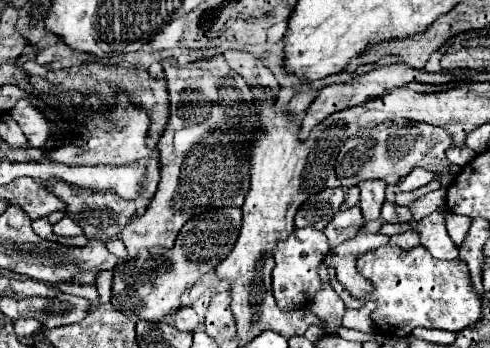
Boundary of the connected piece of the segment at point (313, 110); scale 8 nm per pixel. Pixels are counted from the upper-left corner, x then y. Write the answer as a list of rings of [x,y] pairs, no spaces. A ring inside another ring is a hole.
[[[391,64],[391,66],[377,66],[361,76],[357,76],[353,82],[345,82],[345,84],[331,84],[331,86],[325,86],[319,90],[319,96],[311,102],[309,110],[305,112],[305,118],[301,120],[301,134],[299,138],[301,140],[307,140],[309,132],[313,126],[317,126],[323,118],[327,118],[329,114],[337,112],[337,110],[343,110],[343,108],[349,108],[349,106],[355,106],[355,104],[363,104],[371,98],[377,98],[381,94],[385,94],[387,90],[391,88],[397,88],[397,86],[403,86],[403,84],[409,84],[409,82],[429,82],[429,84],[445,84],[445,82],[451,82],[455,80],[455,74],[453,72],[427,72],[427,70],[417,70],[417,68],[409,68],[407,64]]]

